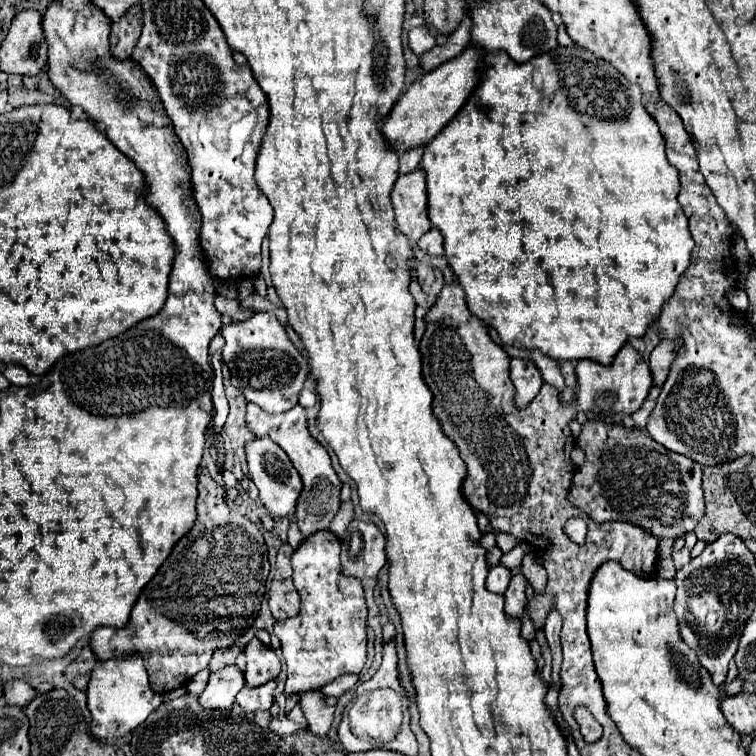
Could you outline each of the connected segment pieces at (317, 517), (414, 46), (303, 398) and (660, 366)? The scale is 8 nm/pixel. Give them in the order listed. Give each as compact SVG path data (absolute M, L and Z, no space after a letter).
M247 402L247 426L257 438L267 436L273 442L277 442L287 452L293 466L299 470L299 474L303 478L303 492L301 492L301 498L297 500L295 518L297 518L301 534L307 538L309 534L315 534L319 530L329 530L331 520L339 510L341 480L337 478L337 474L331 466L331 458L329 458L327 450L311 438L311 434L307 430L305 410L297 404L283 414L267 414L257 404Z
M413 28L409 32L409 46L413 52L423 54L435 46L435 36L431 36L427 28Z
M303 388L301 390L301 394L299 394L299 404L303 406L303 408L311 408L311 406L315 406L317 404L317 394L315 394L315 390L313 388Z
M659 342L653 348L653 352L649 356L649 368L651 368L651 374L653 374L653 386L663 386L675 352L677 352L677 342Z

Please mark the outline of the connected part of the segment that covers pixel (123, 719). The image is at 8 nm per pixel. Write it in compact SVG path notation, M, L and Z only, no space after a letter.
M139 652L121 654L97 662L87 684L87 708L91 712L91 734L99 740L121 738L141 726L149 714L163 702L163 696L149 686L145 660Z

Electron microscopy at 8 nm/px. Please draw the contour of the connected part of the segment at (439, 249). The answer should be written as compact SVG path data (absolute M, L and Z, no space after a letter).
M431 228L417 244L429 256L443 256L443 238L437 228Z

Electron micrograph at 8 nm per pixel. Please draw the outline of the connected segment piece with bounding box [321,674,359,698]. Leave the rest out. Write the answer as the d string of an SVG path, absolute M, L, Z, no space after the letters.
M343 674L339 680L335 680L333 684L329 684L329 686L325 686L325 688L321 688L321 694L327 698L327 696L335 696L335 694L343 694L343 692L347 692L349 688L353 688L355 684L357 684L357 680L359 680L359 676L347 676L347 674Z

